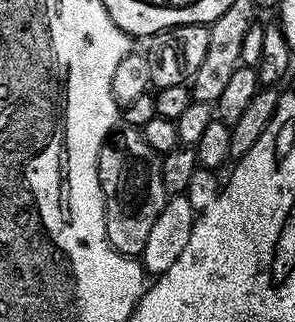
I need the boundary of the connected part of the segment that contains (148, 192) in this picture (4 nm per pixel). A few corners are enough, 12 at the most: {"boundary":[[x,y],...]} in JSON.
{"boundary":[[137,127],[101,145],[107,236],[142,256],[169,198]]}

